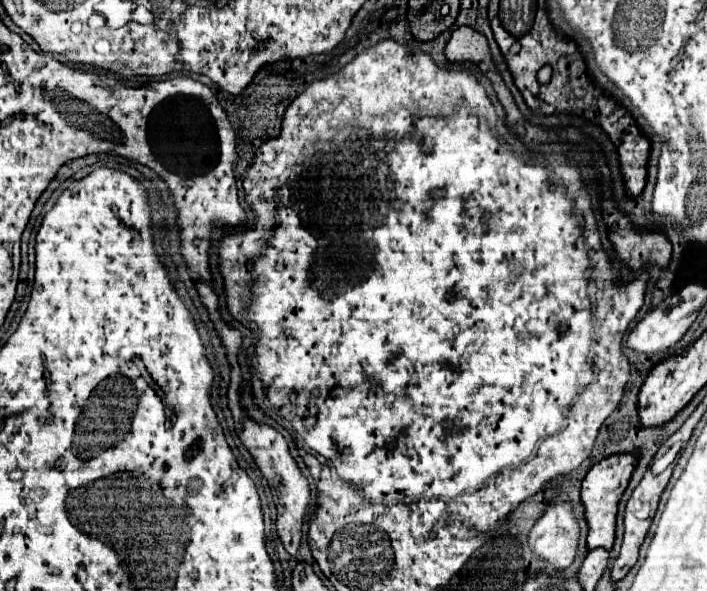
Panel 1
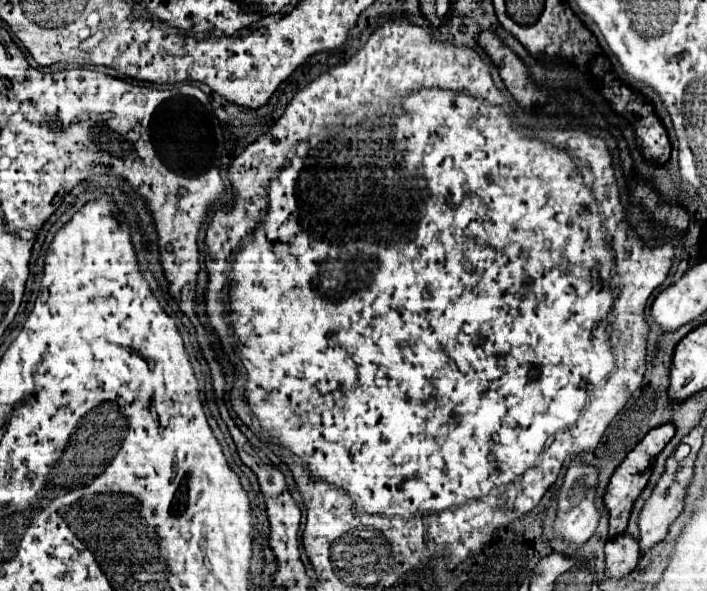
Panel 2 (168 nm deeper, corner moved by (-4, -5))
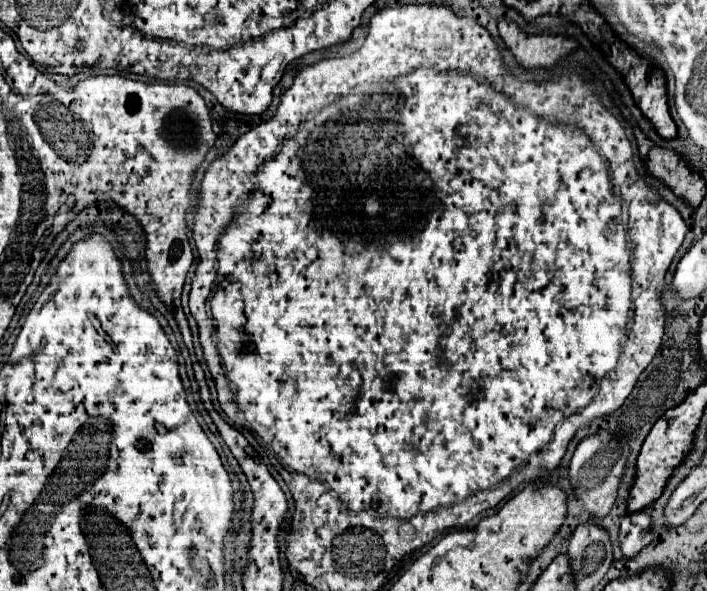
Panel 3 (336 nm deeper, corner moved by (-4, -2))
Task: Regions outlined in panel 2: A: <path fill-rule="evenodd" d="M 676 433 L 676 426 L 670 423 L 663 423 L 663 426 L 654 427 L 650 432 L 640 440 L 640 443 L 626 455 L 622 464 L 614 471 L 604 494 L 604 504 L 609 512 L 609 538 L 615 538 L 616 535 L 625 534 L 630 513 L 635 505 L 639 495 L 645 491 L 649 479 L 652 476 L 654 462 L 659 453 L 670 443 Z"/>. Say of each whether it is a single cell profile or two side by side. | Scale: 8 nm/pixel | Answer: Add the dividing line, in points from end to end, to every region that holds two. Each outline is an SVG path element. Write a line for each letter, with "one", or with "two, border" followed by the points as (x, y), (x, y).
A: one

